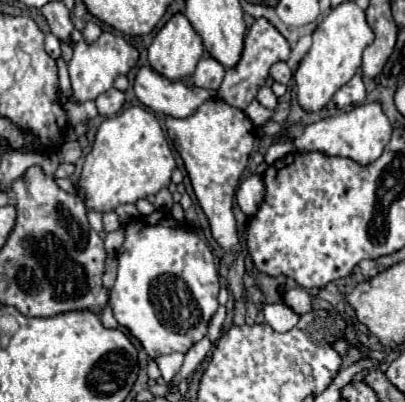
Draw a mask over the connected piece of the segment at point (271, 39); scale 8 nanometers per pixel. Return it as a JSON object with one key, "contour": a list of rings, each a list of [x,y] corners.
{"contour":[[[263,17],[255,19],[255,23],[249,27],[245,41],[243,41],[243,51],[241,51],[241,59],[237,61],[235,67],[229,67],[225,73],[225,79],[217,91],[217,97],[221,97],[225,103],[237,107],[237,109],[245,109],[245,105],[249,105],[249,101],[255,99],[257,91],[267,83],[269,77],[269,67],[277,61],[287,61],[289,57],[289,43],[287,39]]]}

